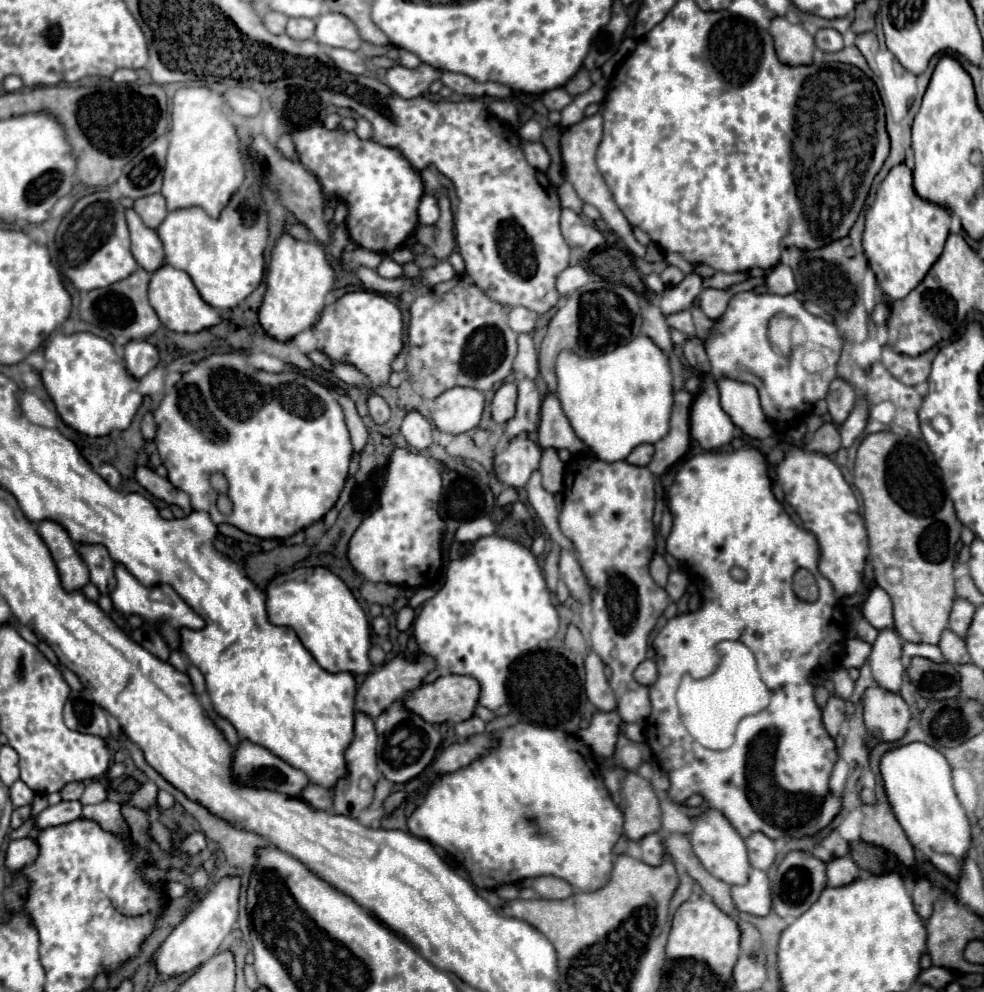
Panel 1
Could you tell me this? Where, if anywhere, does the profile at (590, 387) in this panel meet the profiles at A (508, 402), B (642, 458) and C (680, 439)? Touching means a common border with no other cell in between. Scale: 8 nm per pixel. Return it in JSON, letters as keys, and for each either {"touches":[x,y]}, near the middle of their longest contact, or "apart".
{"A":"apart","B":{"touches":[636,447]},"C":{"touches":[668,421]}}

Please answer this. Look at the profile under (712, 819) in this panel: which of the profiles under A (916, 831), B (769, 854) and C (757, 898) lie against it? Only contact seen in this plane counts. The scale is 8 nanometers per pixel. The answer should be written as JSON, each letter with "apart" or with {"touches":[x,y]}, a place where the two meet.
{"A":"apart","B":{"touches":[747,852]},"C":{"touches":[745,880]}}

